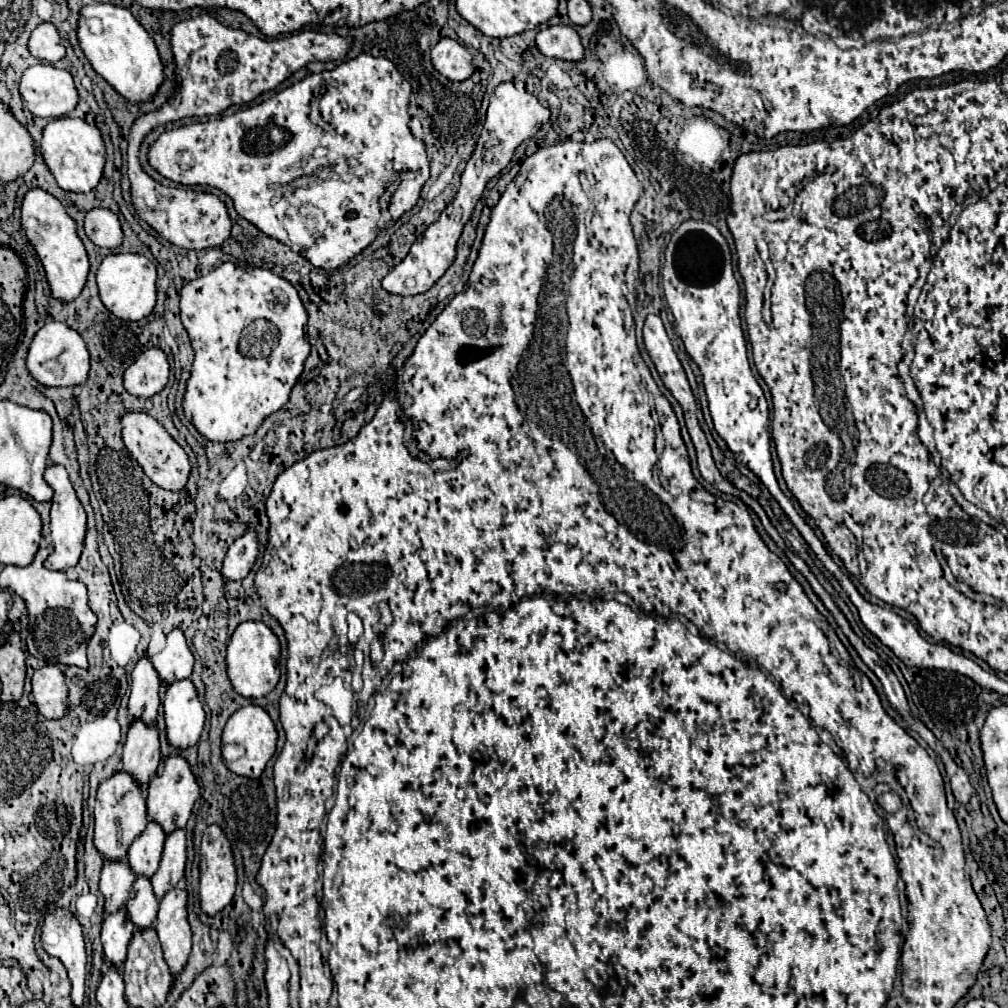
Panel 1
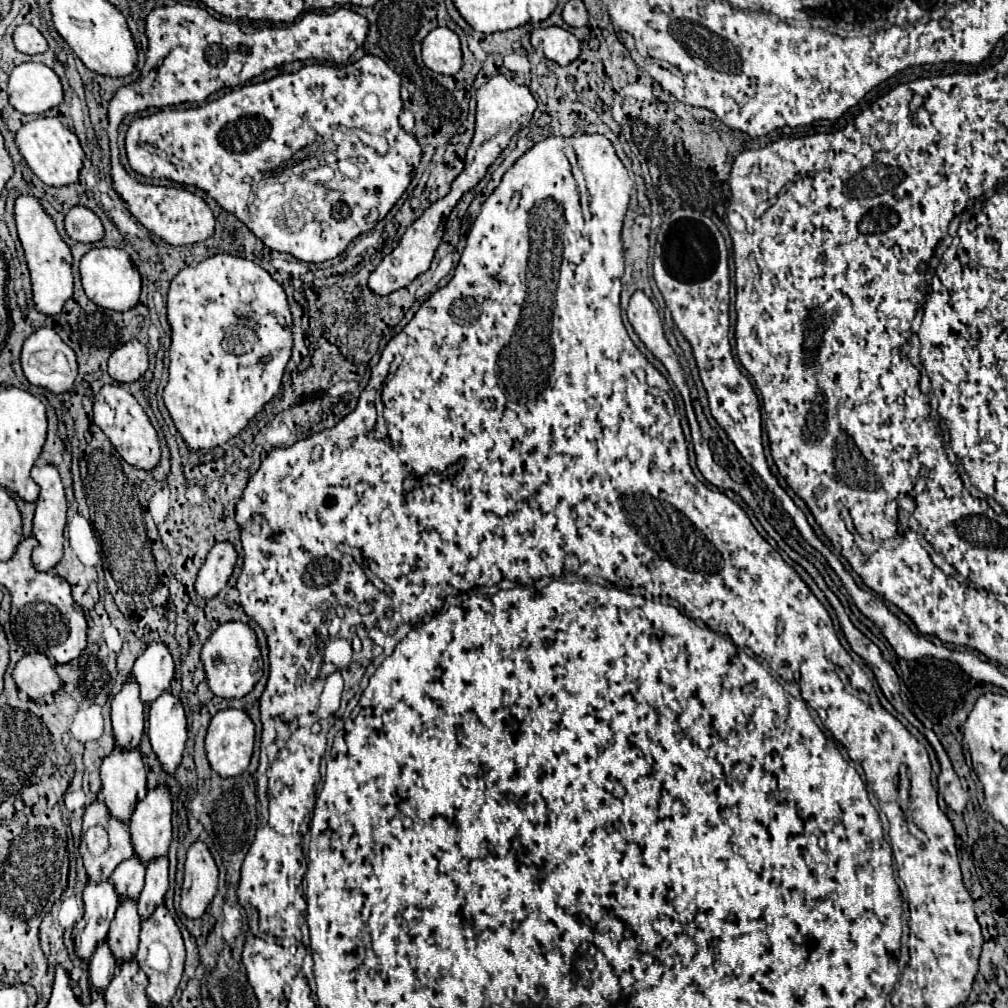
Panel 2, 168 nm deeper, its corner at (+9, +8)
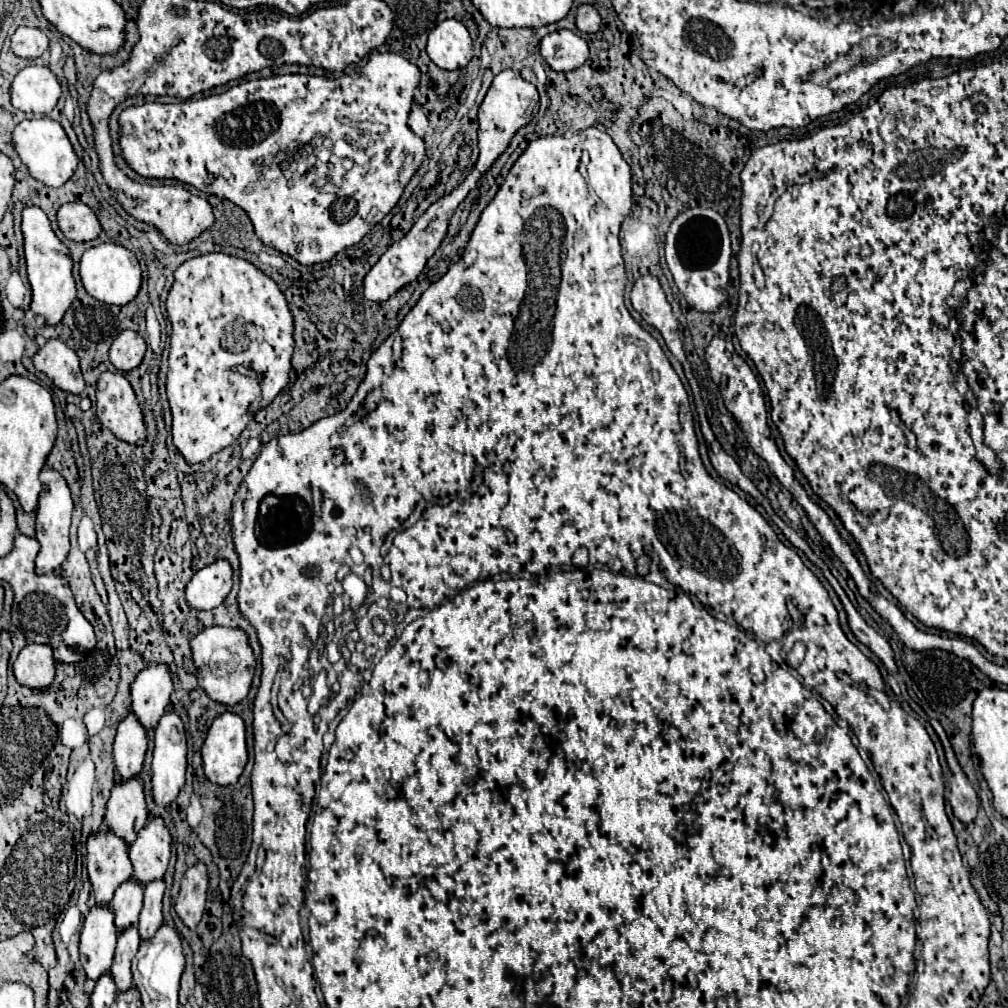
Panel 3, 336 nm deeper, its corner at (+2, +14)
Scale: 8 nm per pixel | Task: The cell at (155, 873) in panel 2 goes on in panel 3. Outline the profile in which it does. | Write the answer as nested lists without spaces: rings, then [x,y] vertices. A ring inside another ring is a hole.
[[[164,878],[152,880],[152,882],[146,884],[144,906],[142,906],[140,924],[138,924],[138,930],[140,930],[140,938],[142,940],[152,938],[152,934],[164,922],[164,918],[162,918],[162,896],[164,896],[164,890],[166,890]]]

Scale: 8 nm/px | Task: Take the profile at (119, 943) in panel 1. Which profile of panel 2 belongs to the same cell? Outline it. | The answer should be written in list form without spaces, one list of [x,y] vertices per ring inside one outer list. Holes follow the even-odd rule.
[[[107,942],[97,946],[91,962],[89,962],[89,982],[91,982],[91,992],[103,992],[109,986],[109,980],[113,980],[115,972],[115,958],[109,952]]]

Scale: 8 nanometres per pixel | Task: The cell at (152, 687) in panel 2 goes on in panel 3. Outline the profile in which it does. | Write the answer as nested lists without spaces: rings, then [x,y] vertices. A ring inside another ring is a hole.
[[[148,664],[132,684],[132,712],[140,718],[146,730],[156,728],[156,722],[170,704],[172,674],[168,664]]]

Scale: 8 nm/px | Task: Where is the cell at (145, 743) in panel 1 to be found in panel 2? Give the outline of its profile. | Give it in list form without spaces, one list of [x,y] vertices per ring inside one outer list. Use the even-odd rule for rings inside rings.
[[[115,748],[101,766],[101,782],[103,782],[103,790],[101,790],[101,798],[103,804],[109,808],[109,814],[115,820],[121,822],[129,822],[129,816],[133,814],[133,808],[147,796],[147,786],[145,786],[145,770],[143,770],[143,760],[139,750],[129,750],[123,752],[119,748]]]

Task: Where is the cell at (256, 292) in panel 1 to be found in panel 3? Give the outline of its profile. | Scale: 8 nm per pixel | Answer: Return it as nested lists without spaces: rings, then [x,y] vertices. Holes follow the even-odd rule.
[[[212,252],[186,260],[174,274],[166,310],[172,322],[166,394],[172,410],[172,440],[190,462],[208,460],[238,440],[250,422],[250,406],[268,406],[288,384],[294,352],[294,318],[278,284],[244,258]]]

